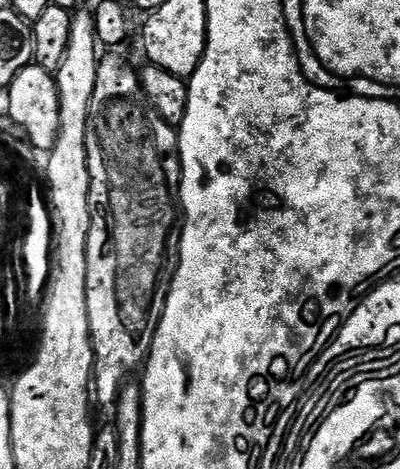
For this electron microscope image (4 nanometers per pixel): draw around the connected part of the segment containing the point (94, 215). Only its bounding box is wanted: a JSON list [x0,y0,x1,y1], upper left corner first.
[86,56,182,407]

